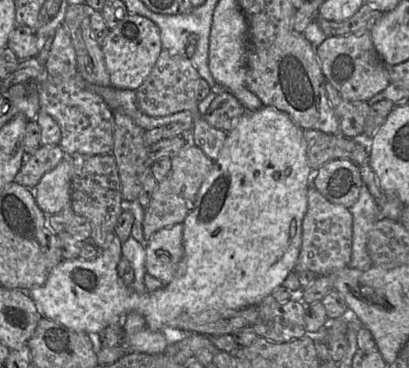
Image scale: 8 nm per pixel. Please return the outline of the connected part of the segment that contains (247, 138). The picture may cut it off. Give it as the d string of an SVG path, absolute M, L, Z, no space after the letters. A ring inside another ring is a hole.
M263 106L261 109L253 112L245 111L228 133L225 144L213 168L199 188L193 210L183 221L183 257L171 283L163 286L161 289L144 294L137 294L132 287L125 285L117 273L117 265L122 257L122 243L115 232L113 232L109 244L106 248L103 248L101 254L96 259L90 261L81 258L62 260L51 270L43 285L34 287L27 292L36 304L37 310L42 317L58 322L74 331L86 333L99 333L108 325L115 323L118 323L123 328L125 318L131 311L141 314L145 318L146 327L150 330L162 331L165 328L176 328L176 318L183 313L200 313L208 309L239 310L251 305L259 305L276 287L282 285L288 274L294 270L298 260L302 243L302 222L308 208L307 192L311 170L313 169L308 164L307 143L304 138L303 129L297 126L287 113L271 106Z

